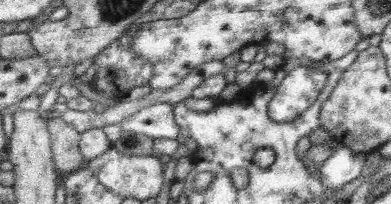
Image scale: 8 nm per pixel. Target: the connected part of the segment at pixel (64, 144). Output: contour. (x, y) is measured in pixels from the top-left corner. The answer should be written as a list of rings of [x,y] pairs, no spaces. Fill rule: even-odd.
[[[63,114],[52,116],[49,121],[54,138],[56,165],[65,174],[81,169],[86,161],[79,148],[81,133],[75,130],[75,125],[65,122]]]

